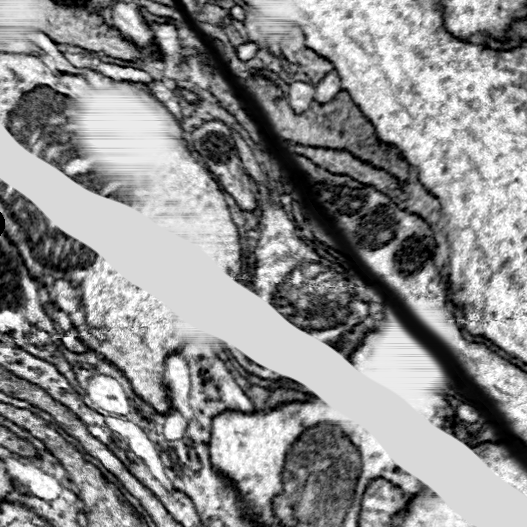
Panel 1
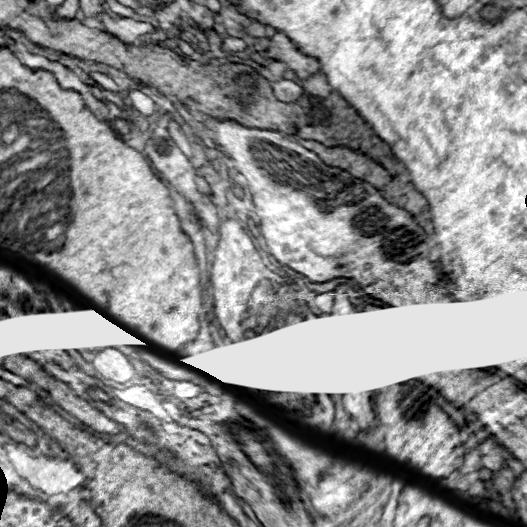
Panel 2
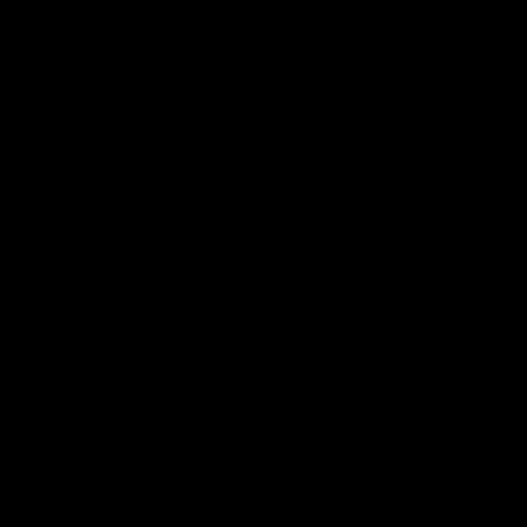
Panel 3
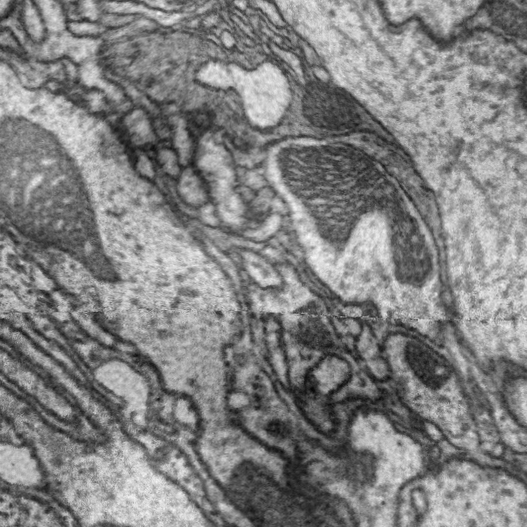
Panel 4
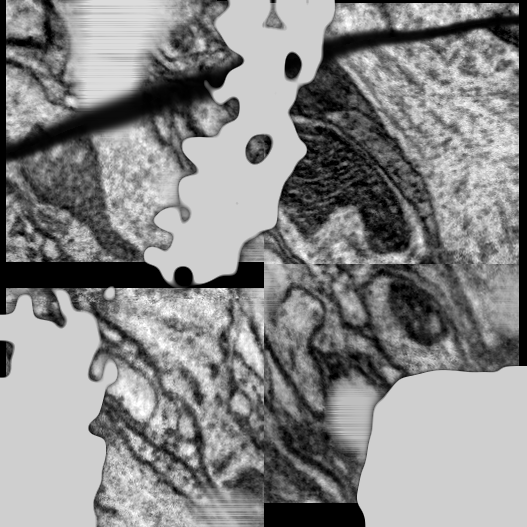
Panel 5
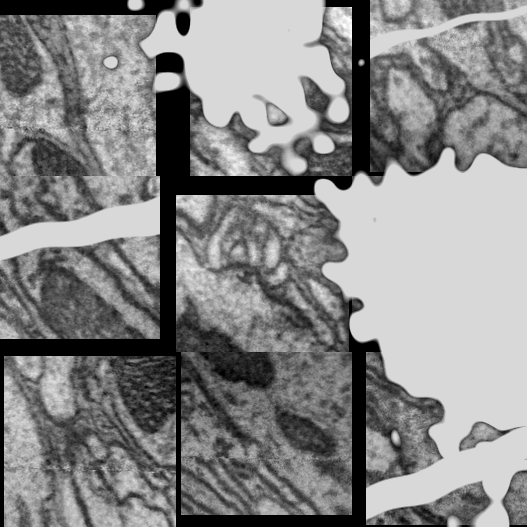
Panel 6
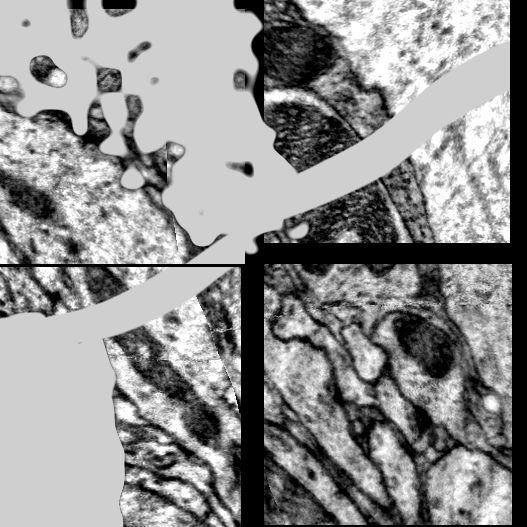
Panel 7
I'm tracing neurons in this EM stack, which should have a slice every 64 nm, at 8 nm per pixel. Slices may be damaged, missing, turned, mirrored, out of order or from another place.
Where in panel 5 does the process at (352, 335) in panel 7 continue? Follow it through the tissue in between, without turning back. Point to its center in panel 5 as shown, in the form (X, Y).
(355, 316)

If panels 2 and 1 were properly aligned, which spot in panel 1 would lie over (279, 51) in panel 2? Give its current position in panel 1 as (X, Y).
(297, 48)

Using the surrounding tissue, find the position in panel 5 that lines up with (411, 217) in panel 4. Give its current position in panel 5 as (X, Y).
(392, 197)

